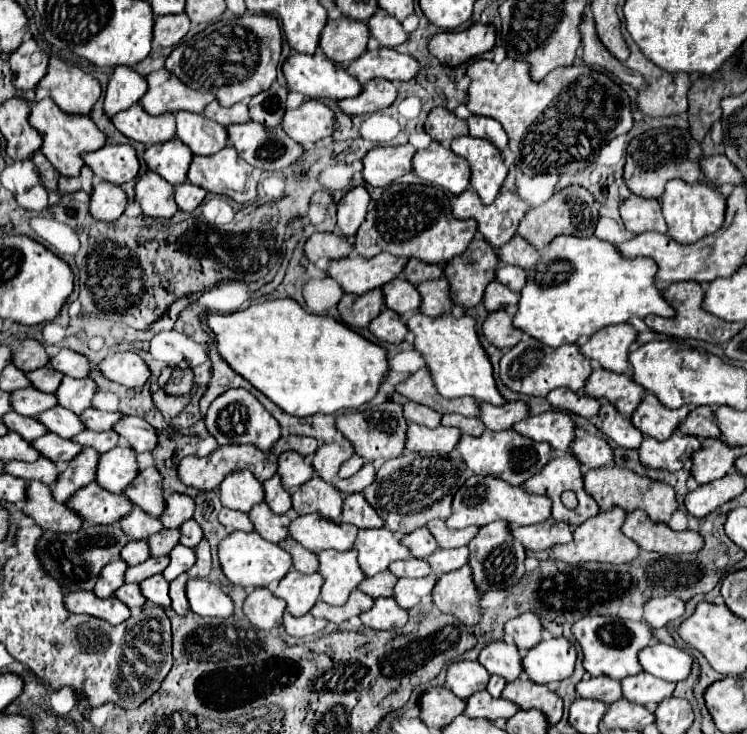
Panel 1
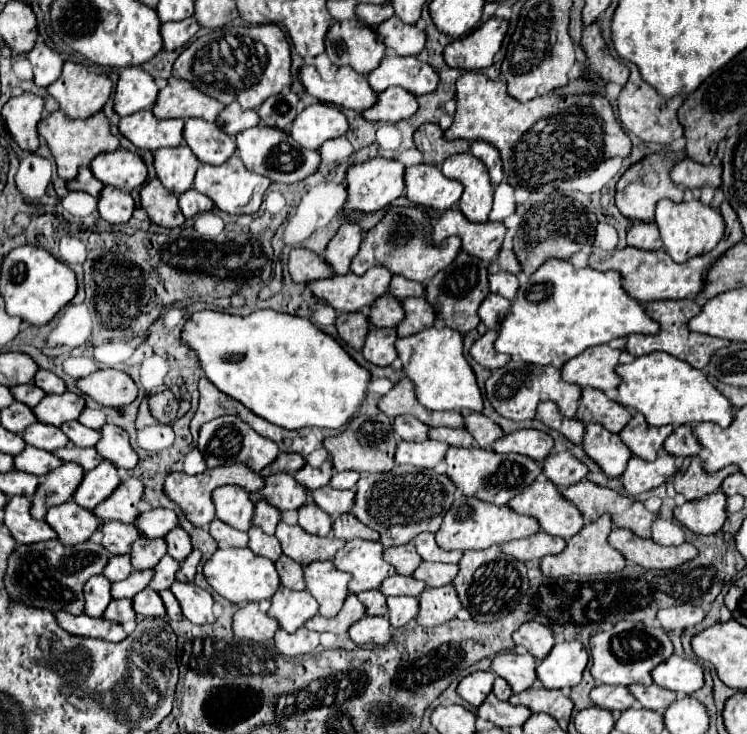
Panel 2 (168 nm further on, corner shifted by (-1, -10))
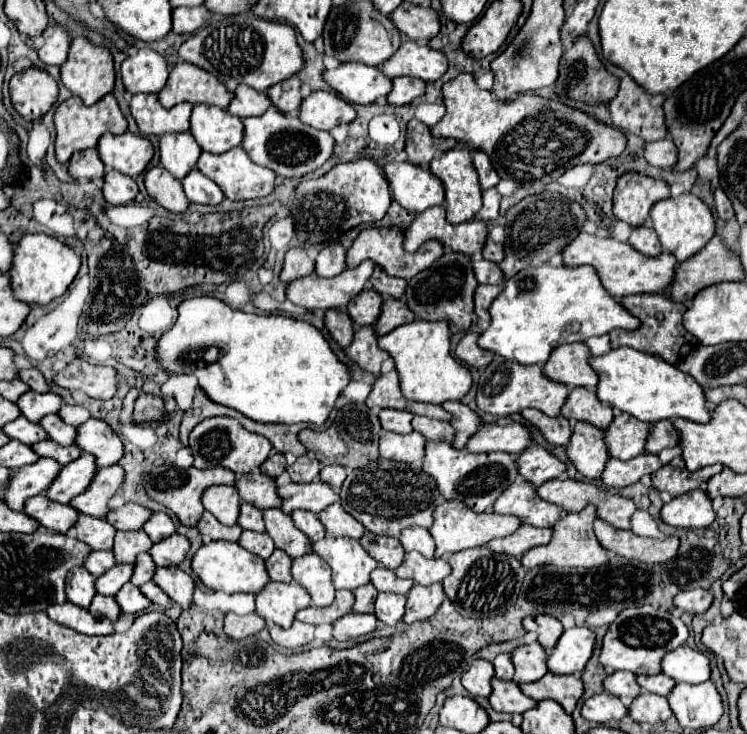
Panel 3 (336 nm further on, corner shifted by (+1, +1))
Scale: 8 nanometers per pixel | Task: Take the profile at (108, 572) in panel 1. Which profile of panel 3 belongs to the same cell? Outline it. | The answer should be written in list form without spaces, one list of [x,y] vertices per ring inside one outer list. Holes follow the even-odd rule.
[[[83,566],[73,568],[69,572],[69,582],[67,582],[67,600],[75,606],[89,608],[91,596],[95,596],[95,576],[85,572]]]

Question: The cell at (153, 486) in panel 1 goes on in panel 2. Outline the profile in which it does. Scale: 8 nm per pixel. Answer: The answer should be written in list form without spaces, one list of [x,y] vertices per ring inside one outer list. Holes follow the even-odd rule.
[[[135,477],[127,479],[121,483],[121,487],[117,489],[117,493],[113,493],[109,499],[105,499],[105,503],[99,503],[93,513],[101,519],[101,521],[109,521],[109,519],[121,519],[123,523],[135,523],[139,517],[139,501],[143,499],[143,483]]]

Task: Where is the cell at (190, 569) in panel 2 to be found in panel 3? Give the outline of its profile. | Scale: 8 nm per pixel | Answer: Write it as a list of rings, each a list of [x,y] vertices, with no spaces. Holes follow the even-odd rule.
[[[173,534],[157,544],[151,546],[149,554],[155,562],[155,566],[177,566],[189,550],[189,540],[185,536]]]

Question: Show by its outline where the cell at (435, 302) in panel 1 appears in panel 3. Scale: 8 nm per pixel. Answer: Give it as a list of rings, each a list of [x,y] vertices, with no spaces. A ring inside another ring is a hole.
[[[385,296],[383,300],[383,306],[381,306],[381,314],[375,322],[375,334],[377,336],[383,336],[391,330],[395,330],[397,326],[401,324],[407,324],[407,322],[413,322],[415,320],[415,314],[407,308],[407,304],[391,298],[391,296]]]

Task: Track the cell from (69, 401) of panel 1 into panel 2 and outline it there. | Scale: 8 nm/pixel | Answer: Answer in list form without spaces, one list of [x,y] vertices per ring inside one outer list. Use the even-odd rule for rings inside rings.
[[[61,393],[61,395],[45,395],[45,399],[33,407],[37,421],[51,423],[51,425],[63,425],[67,421],[77,419],[85,409],[85,399],[75,393]]]

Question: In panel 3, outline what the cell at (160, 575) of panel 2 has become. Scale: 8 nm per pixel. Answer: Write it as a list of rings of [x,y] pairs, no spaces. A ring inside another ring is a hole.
[[[145,552],[145,554],[139,554],[137,560],[135,560],[131,584],[141,586],[141,584],[149,582],[153,574],[155,574],[155,564],[151,564],[151,556],[147,556],[147,552]]]

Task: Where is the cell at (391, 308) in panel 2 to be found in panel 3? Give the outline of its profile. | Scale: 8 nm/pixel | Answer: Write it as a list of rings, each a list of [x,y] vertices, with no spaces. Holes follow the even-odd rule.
[[[363,290],[353,300],[349,300],[347,314],[351,316],[353,324],[369,326],[369,324],[375,324],[375,320],[379,318],[381,304],[383,304],[383,298],[377,292]]]

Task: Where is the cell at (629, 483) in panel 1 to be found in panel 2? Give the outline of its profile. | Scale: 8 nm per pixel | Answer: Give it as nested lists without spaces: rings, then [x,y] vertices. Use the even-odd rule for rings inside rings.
[[[581,481],[581,483],[577,483],[577,485],[569,487],[569,489],[565,489],[563,495],[565,495],[571,503],[575,503],[575,505],[579,507],[579,511],[583,513],[585,519],[595,521],[595,519],[599,519],[603,513],[609,513],[609,515],[613,517],[613,523],[615,523],[617,527],[627,527],[627,529],[631,529],[631,531],[633,531],[635,535],[639,535],[639,537],[651,537],[651,525],[659,519],[659,513],[649,511],[641,501],[635,501],[635,499],[631,499],[631,497],[621,495],[619,491],[615,491],[615,489],[611,489],[611,487],[601,487],[601,485],[595,485],[595,483],[591,483],[591,481]]]

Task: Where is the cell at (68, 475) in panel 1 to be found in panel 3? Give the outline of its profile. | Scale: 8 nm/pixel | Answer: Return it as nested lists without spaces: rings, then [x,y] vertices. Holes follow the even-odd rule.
[[[39,458],[35,464],[19,468],[3,488],[1,500],[11,510],[23,512],[23,500],[27,500],[27,496],[43,494],[49,488],[51,480],[57,476],[59,468],[61,464],[55,464],[55,460],[47,458]]]

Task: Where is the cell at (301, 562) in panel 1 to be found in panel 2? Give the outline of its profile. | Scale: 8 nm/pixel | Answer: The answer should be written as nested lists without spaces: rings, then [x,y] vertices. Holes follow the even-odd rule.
[[[281,555],[277,561],[275,561],[275,567],[281,575],[281,585],[289,587],[289,589],[295,589],[295,591],[301,591],[305,589],[305,577],[303,577],[303,567],[289,559],[287,555]]]

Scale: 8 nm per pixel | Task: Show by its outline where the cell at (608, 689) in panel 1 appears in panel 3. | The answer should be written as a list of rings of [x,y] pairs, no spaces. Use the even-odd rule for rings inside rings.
[[[617,670],[617,672],[613,672],[611,676],[605,678],[603,686],[605,686],[605,690],[611,692],[613,696],[619,696],[623,704],[629,708],[635,696],[641,694],[641,688],[639,688],[639,684],[637,684],[635,678],[637,678],[637,676],[635,676],[633,672]]]

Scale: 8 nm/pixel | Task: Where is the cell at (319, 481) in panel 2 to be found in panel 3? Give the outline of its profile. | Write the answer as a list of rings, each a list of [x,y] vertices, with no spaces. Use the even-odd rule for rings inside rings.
[[[299,456],[295,464],[287,466],[287,474],[291,476],[291,482],[297,484],[313,482],[319,476],[319,460],[313,456]]]

